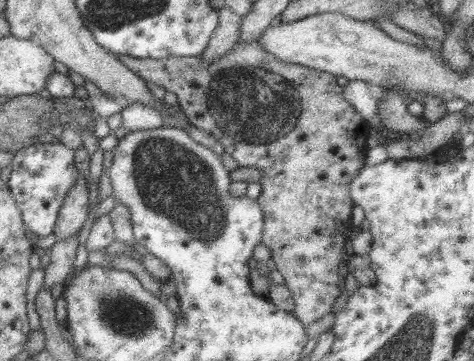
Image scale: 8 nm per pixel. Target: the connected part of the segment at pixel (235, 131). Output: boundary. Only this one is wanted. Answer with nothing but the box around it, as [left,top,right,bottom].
[114,42,368,328]

